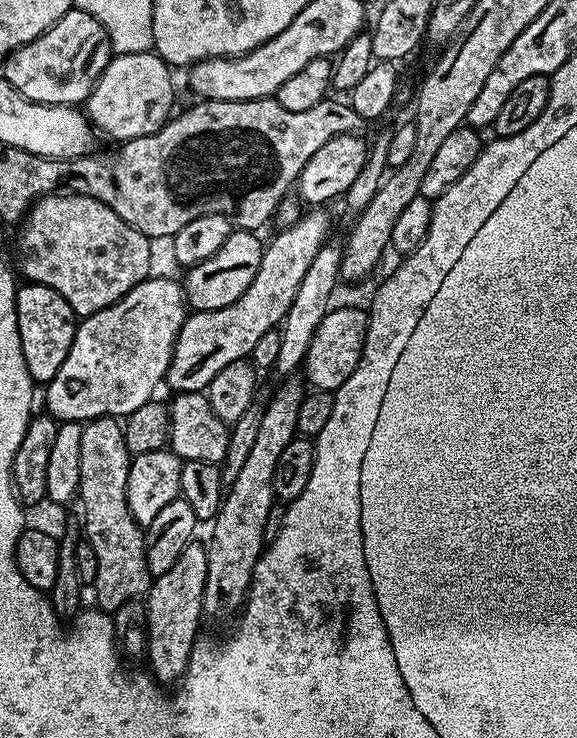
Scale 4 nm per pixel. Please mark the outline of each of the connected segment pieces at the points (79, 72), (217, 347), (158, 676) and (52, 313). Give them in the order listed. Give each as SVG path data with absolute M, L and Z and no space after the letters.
M73 6L54 22L54 26L50 26L50 30L34 38L34 42L11 52L2 66L2 76L14 90L18 90L18 94L36 104L80 106L87 101L113 55L112 43L102 22Z
M324 210L309 212L312 212L309 216L308 213L301 215L297 224L277 231L277 236L267 241L254 282L250 282L230 306L185 315L166 377L167 387L172 387L173 393L204 392L218 370L230 366L230 362L251 357L258 338L273 331L283 321L310 262L329 239L327 214Z
M190 542L178 554L178 562L166 570L166 574L155 577L151 588L146 593L146 605L148 614L148 646L146 653L147 667L151 675L161 685L175 685L183 677L188 668L188 659L197 647L196 635L200 632L200 620L204 616L204 591L206 590L206 566L208 565L208 550L203 543Z
M24 282L16 290L18 334L22 342L22 358L26 358L26 370L37 385L47 385L58 374L58 366L66 362L70 346L74 342L78 317L75 310L50 286Z

